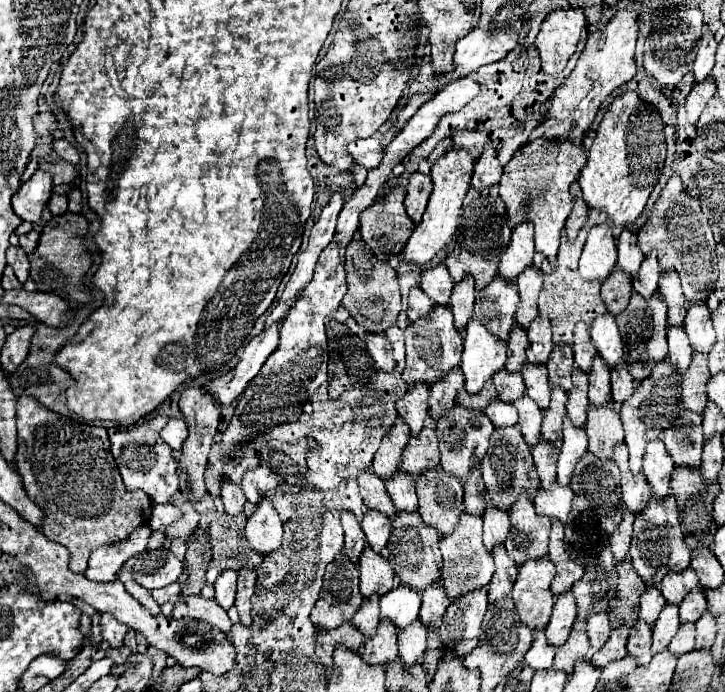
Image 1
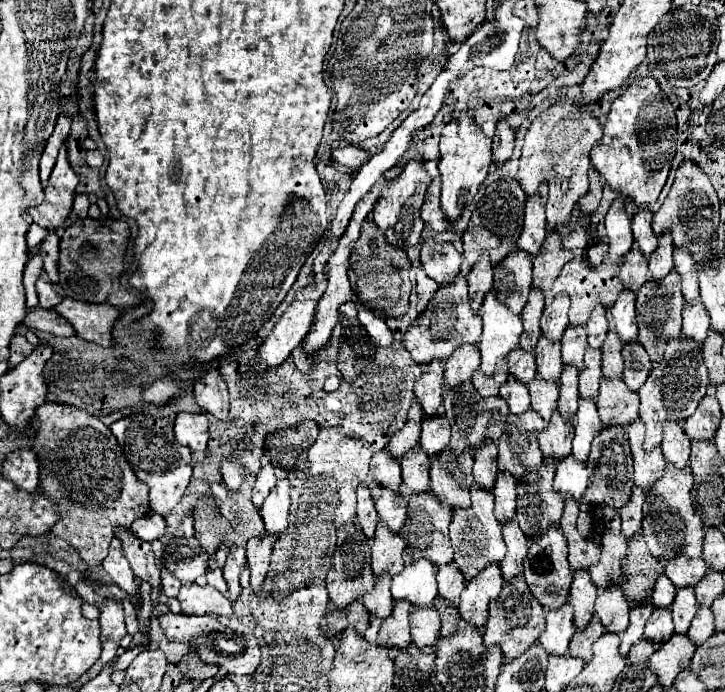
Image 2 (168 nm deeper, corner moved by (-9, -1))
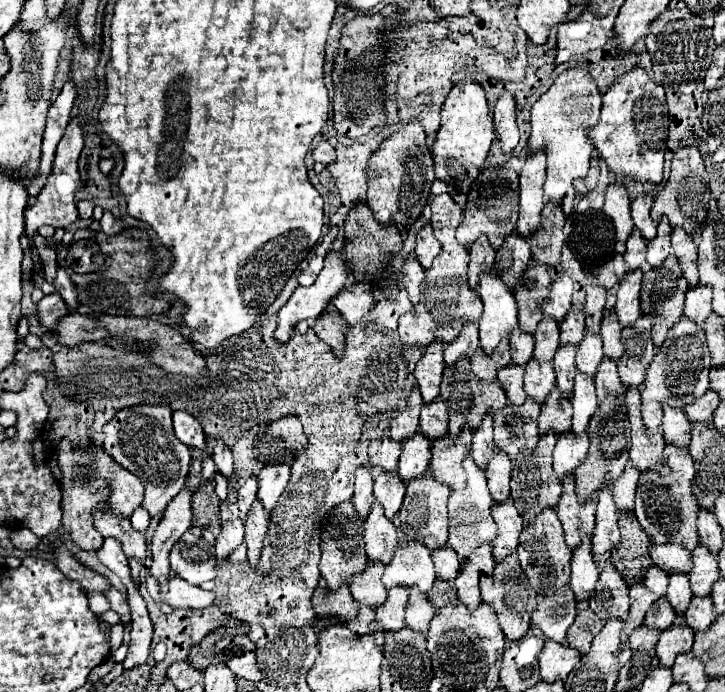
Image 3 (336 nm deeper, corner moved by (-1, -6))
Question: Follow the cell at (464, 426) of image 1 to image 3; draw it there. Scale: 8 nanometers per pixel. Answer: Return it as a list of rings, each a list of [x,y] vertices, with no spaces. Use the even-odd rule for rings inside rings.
[[[462,356],[452,368],[446,368],[442,376],[442,384],[440,384],[440,398],[448,404],[448,412],[450,412],[450,422],[448,422],[450,438],[456,438],[460,434],[460,428],[464,426],[468,426],[470,430],[476,430],[486,414],[492,414],[506,406],[504,388],[500,388],[500,382],[480,384],[480,380],[476,380],[476,376],[468,372],[468,362],[470,358]]]

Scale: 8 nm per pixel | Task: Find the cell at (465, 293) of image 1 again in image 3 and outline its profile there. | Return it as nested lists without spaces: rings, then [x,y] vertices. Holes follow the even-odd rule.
[[[480,236],[472,248],[470,248],[470,266],[468,266],[468,282],[470,282],[470,288],[476,290],[478,288],[478,280],[480,280],[480,274],[484,270],[490,270],[494,264],[494,250],[490,248],[488,244],[488,238],[486,236]]]

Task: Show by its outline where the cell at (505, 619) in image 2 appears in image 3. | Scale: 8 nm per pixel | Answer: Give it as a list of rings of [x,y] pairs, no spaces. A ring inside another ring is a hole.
[[[510,556],[508,560],[504,560],[504,564],[496,564],[492,576],[482,576],[480,592],[482,592],[482,602],[494,608],[504,636],[510,642],[520,640],[530,628],[530,614],[534,612],[538,602],[536,602],[536,592],[528,586],[528,578],[524,578],[524,572],[520,572],[520,564],[516,556]]]

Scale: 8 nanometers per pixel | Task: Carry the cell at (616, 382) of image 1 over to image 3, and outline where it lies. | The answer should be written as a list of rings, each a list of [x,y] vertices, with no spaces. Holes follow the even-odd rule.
[[[642,316],[632,328],[622,330],[624,354],[618,360],[618,374],[626,386],[640,386],[644,382],[646,370],[656,354],[650,328],[652,320]]]

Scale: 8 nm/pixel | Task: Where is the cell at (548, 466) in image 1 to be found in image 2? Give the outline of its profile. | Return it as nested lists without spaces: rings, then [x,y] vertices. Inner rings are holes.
[[[556,409],[556,413],[552,413],[552,419],[546,425],[546,429],[540,431],[540,435],[538,435],[538,443],[540,443],[542,453],[546,457],[552,455],[556,459],[556,463],[558,463],[562,457],[570,455],[570,451],[572,451],[572,435],[574,435],[574,425],[564,423],[564,417]]]

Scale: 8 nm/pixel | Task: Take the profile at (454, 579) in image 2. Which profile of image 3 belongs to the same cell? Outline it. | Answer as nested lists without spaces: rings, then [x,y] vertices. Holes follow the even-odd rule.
[[[438,548],[436,552],[432,552],[432,562],[434,562],[434,570],[436,570],[436,576],[444,582],[452,582],[456,576],[458,576],[458,570],[460,570],[460,560],[458,556],[448,548]]]

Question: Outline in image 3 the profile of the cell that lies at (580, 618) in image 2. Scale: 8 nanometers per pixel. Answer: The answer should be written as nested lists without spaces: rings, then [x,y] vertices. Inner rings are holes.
[[[584,540],[584,544],[580,544],[574,550],[574,556],[572,556],[572,580],[570,580],[570,588],[572,588],[572,592],[574,592],[578,602],[588,600],[592,596],[594,586],[598,582],[598,574],[600,574],[598,568],[594,566],[590,550],[592,550],[590,540]]]

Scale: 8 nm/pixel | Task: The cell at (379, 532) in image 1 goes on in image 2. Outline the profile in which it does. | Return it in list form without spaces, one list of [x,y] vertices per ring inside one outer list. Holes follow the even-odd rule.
[[[384,487],[380,491],[380,497],[376,499],[376,511],[378,511],[380,519],[386,521],[394,533],[398,533],[400,527],[404,525],[406,505],[408,505],[408,501],[398,491],[388,491]]]

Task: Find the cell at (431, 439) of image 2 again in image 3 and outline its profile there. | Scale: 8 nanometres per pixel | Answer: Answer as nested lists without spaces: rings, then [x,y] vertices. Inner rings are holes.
[[[438,398],[434,404],[424,404],[420,412],[420,432],[430,440],[438,440],[446,436],[448,428],[448,408],[446,404]]]

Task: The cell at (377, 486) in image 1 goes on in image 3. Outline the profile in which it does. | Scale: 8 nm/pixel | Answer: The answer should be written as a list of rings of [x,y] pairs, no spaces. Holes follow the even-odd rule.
[[[382,438],[382,440],[376,440],[370,444],[368,462],[370,462],[370,466],[374,466],[382,472],[396,472],[400,452],[402,452],[402,442]]]

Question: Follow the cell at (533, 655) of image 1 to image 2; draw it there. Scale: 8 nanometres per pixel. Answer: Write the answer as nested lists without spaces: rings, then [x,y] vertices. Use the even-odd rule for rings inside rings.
[[[570,603],[560,607],[558,611],[546,613],[546,629],[544,629],[544,635],[540,635],[540,643],[550,655],[566,653],[568,643],[576,631],[572,619],[574,619],[574,611]]]

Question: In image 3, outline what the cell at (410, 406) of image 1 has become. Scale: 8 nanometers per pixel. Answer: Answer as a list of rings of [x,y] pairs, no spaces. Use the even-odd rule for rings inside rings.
[[[430,344],[424,350],[424,356],[420,358],[420,362],[416,364],[416,370],[414,370],[424,404],[434,402],[440,392],[438,386],[440,386],[440,378],[442,378],[442,370],[444,370],[442,348],[444,348],[444,344]]]

